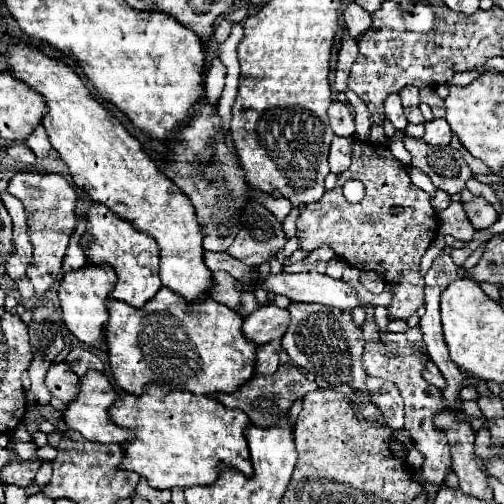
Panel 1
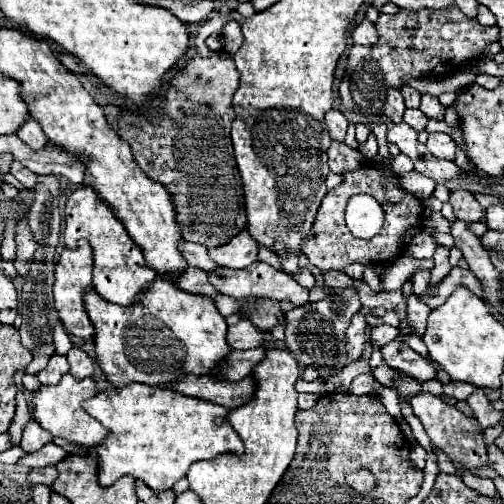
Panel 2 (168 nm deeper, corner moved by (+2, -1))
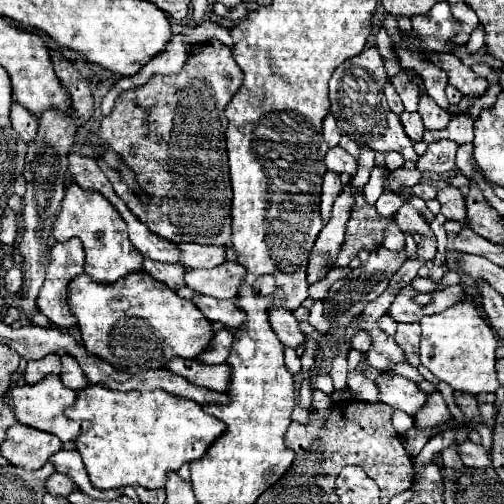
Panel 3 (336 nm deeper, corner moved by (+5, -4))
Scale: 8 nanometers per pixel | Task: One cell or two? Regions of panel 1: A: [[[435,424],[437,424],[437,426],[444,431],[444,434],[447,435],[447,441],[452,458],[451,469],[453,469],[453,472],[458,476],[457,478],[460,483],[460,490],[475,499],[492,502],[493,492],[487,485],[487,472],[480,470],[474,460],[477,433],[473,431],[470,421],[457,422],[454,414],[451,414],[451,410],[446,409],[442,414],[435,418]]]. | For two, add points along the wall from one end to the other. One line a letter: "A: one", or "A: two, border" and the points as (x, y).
A: one

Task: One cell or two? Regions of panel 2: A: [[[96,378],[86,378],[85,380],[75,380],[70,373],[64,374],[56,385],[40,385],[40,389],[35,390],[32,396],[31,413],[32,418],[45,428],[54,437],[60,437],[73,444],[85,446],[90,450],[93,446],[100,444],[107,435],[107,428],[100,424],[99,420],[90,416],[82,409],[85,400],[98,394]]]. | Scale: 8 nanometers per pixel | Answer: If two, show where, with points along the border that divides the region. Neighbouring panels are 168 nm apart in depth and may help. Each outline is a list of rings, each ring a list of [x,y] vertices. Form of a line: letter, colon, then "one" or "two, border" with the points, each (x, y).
A: one

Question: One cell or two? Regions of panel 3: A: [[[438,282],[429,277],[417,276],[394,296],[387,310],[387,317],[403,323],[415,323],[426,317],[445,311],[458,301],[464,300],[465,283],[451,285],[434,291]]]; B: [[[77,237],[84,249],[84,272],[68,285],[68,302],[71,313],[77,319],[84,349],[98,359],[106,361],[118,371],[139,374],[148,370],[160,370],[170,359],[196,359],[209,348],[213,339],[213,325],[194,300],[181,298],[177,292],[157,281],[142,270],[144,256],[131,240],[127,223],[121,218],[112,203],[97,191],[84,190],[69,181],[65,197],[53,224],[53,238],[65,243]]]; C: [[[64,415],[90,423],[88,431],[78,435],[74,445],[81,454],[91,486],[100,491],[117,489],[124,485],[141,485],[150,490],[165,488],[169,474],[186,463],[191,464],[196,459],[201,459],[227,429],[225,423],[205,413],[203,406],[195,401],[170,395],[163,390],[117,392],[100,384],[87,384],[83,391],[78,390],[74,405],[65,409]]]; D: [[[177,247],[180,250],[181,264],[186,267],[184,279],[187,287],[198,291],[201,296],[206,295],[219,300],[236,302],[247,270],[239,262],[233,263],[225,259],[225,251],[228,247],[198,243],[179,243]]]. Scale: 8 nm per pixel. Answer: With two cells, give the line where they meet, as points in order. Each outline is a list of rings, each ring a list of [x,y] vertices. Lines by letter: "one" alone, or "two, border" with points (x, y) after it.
A: two, border (409, 284), (424, 292), (433, 290)
B: two, border (141, 270), (127, 274), (109, 284), (96, 282), (83, 272)
C: one
D: two, border (227, 261), (213, 268), (189, 268), (186, 270)

